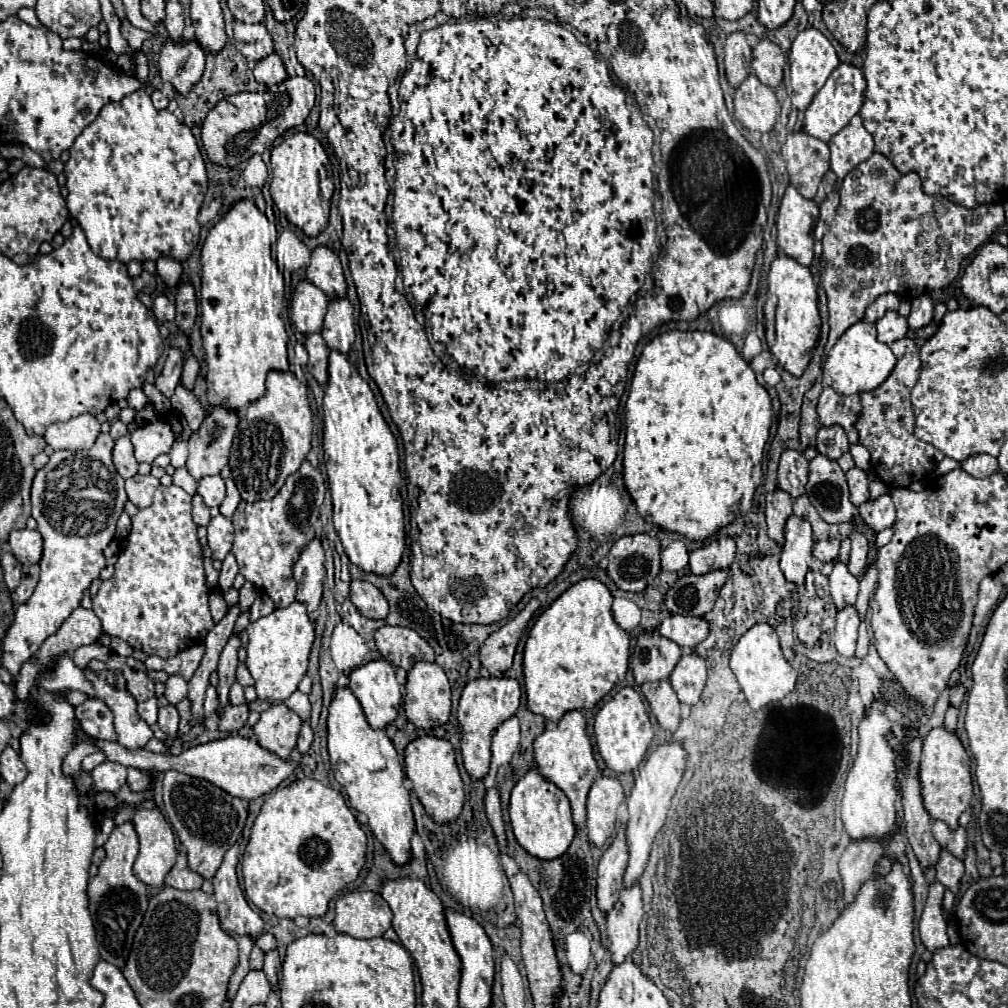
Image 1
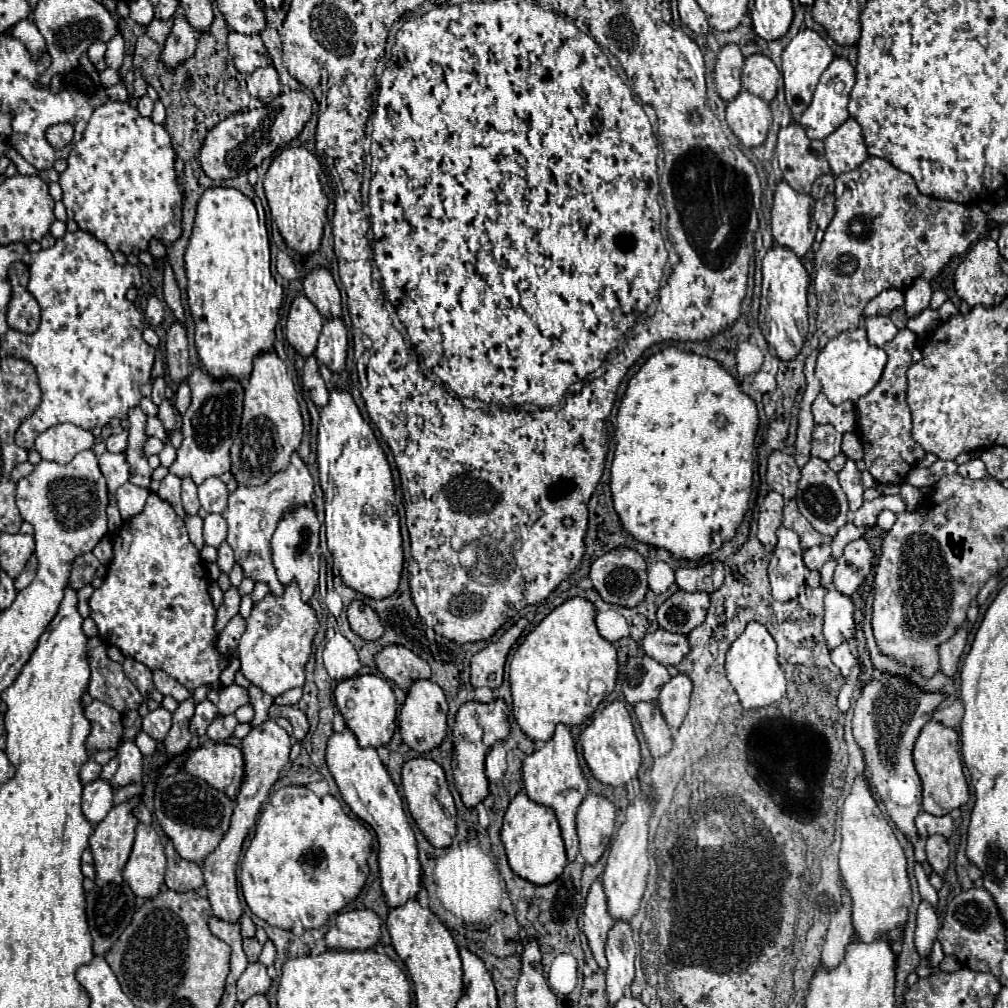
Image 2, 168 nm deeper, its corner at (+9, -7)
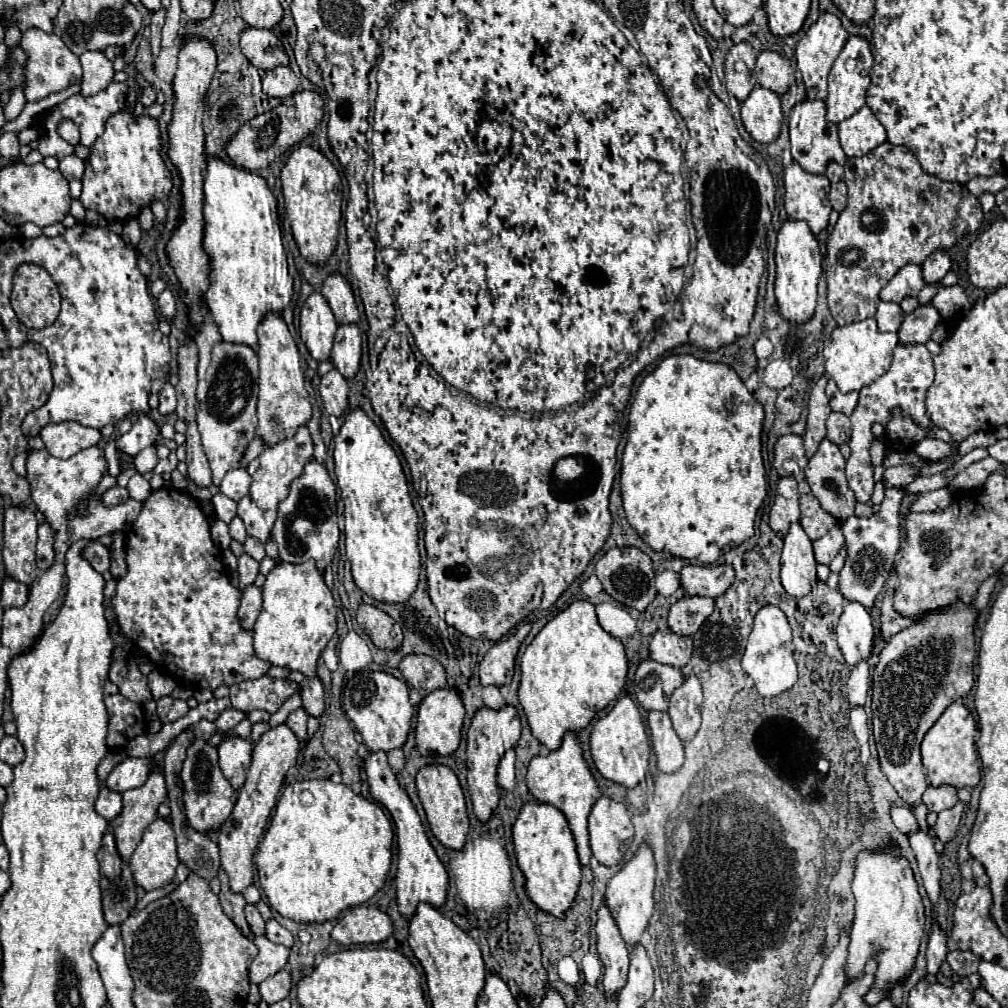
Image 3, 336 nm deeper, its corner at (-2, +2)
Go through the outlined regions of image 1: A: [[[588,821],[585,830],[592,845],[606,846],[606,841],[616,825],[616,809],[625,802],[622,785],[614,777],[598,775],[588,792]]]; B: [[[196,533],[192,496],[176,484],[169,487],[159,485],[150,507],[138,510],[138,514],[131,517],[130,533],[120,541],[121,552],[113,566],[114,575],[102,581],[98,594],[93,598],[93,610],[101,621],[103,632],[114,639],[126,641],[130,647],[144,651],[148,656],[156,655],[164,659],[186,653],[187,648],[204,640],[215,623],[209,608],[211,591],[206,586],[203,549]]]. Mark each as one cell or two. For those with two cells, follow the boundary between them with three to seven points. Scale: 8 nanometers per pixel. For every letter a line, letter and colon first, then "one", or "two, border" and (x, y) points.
A: one
B: one

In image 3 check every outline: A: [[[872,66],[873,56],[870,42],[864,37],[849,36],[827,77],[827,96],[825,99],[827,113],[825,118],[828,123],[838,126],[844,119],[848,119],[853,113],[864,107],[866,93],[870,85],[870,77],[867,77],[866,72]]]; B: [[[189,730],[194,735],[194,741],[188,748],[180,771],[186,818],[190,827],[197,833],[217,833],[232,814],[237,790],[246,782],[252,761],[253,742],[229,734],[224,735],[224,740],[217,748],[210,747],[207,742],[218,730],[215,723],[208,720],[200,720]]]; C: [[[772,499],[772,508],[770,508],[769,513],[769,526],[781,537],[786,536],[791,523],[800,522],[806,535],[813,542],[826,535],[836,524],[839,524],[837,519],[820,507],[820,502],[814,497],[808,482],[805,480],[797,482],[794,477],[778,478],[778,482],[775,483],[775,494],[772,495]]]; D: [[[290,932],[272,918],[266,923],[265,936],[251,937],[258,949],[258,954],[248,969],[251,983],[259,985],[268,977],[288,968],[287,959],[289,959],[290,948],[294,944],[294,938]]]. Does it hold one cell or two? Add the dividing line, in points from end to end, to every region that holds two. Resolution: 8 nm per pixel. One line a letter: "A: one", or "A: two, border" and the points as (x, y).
A: one
B: two, border (217, 748), (217, 765), (223, 776), (236, 790)
C: two, border (799, 482), (797, 485), (799, 521)
D: two, border (264, 936), (273, 942), (283, 944), (289, 948)

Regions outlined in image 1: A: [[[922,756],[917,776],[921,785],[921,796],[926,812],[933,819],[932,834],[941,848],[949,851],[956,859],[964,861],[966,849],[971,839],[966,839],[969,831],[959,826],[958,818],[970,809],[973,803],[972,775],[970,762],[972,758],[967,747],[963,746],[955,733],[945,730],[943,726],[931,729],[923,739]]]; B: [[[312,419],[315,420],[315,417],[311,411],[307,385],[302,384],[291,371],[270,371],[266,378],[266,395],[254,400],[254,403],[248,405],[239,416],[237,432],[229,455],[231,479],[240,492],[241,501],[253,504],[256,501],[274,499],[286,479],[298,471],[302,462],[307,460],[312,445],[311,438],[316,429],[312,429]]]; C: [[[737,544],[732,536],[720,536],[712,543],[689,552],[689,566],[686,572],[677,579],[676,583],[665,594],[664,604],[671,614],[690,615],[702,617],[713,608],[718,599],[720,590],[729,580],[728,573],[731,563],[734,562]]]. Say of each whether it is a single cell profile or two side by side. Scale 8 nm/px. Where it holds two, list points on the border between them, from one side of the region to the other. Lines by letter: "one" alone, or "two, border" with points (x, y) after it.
A: two, border (933, 820), (943, 821), (952, 830), (958, 827)
B: one
C: two, border (724, 569), (717, 568), (702, 574), (687, 571)

